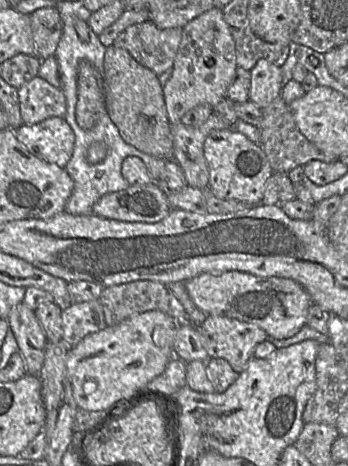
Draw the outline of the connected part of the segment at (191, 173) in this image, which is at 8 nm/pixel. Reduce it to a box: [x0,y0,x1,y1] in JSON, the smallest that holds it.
[171,113,230,189]

